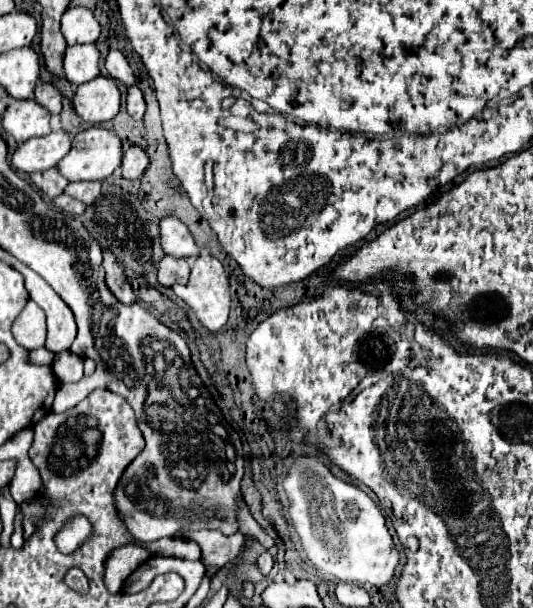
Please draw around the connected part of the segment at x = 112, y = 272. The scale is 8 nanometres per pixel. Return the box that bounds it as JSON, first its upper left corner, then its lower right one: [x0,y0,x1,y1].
[102,249,136,305]

